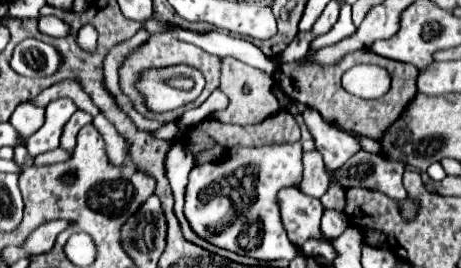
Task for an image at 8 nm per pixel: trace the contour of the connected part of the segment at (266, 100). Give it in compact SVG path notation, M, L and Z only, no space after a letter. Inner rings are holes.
M223 58L223 66L221 66L221 84L219 88L229 96L229 106L221 112L215 112L213 116L221 122L231 122L231 124L259 124L263 120L267 120L269 116L275 116L275 112L283 110L279 100L273 96L271 92L273 86L273 78L265 72L261 72L259 68L253 68L245 62L239 62L235 58Z

